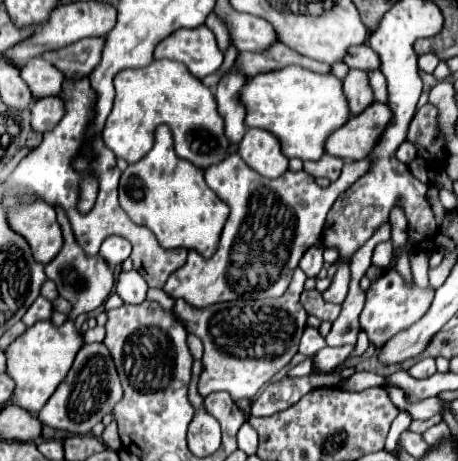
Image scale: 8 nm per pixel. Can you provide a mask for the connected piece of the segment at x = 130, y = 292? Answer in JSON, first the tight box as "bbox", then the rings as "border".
{"bbox":[116,271,148,305],"border":[[[122,271],[116,283],[116,293],[122,297],[124,303],[128,305],[138,305],[146,301],[146,291],[148,285],[144,281],[144,277],[138,271]]]}

